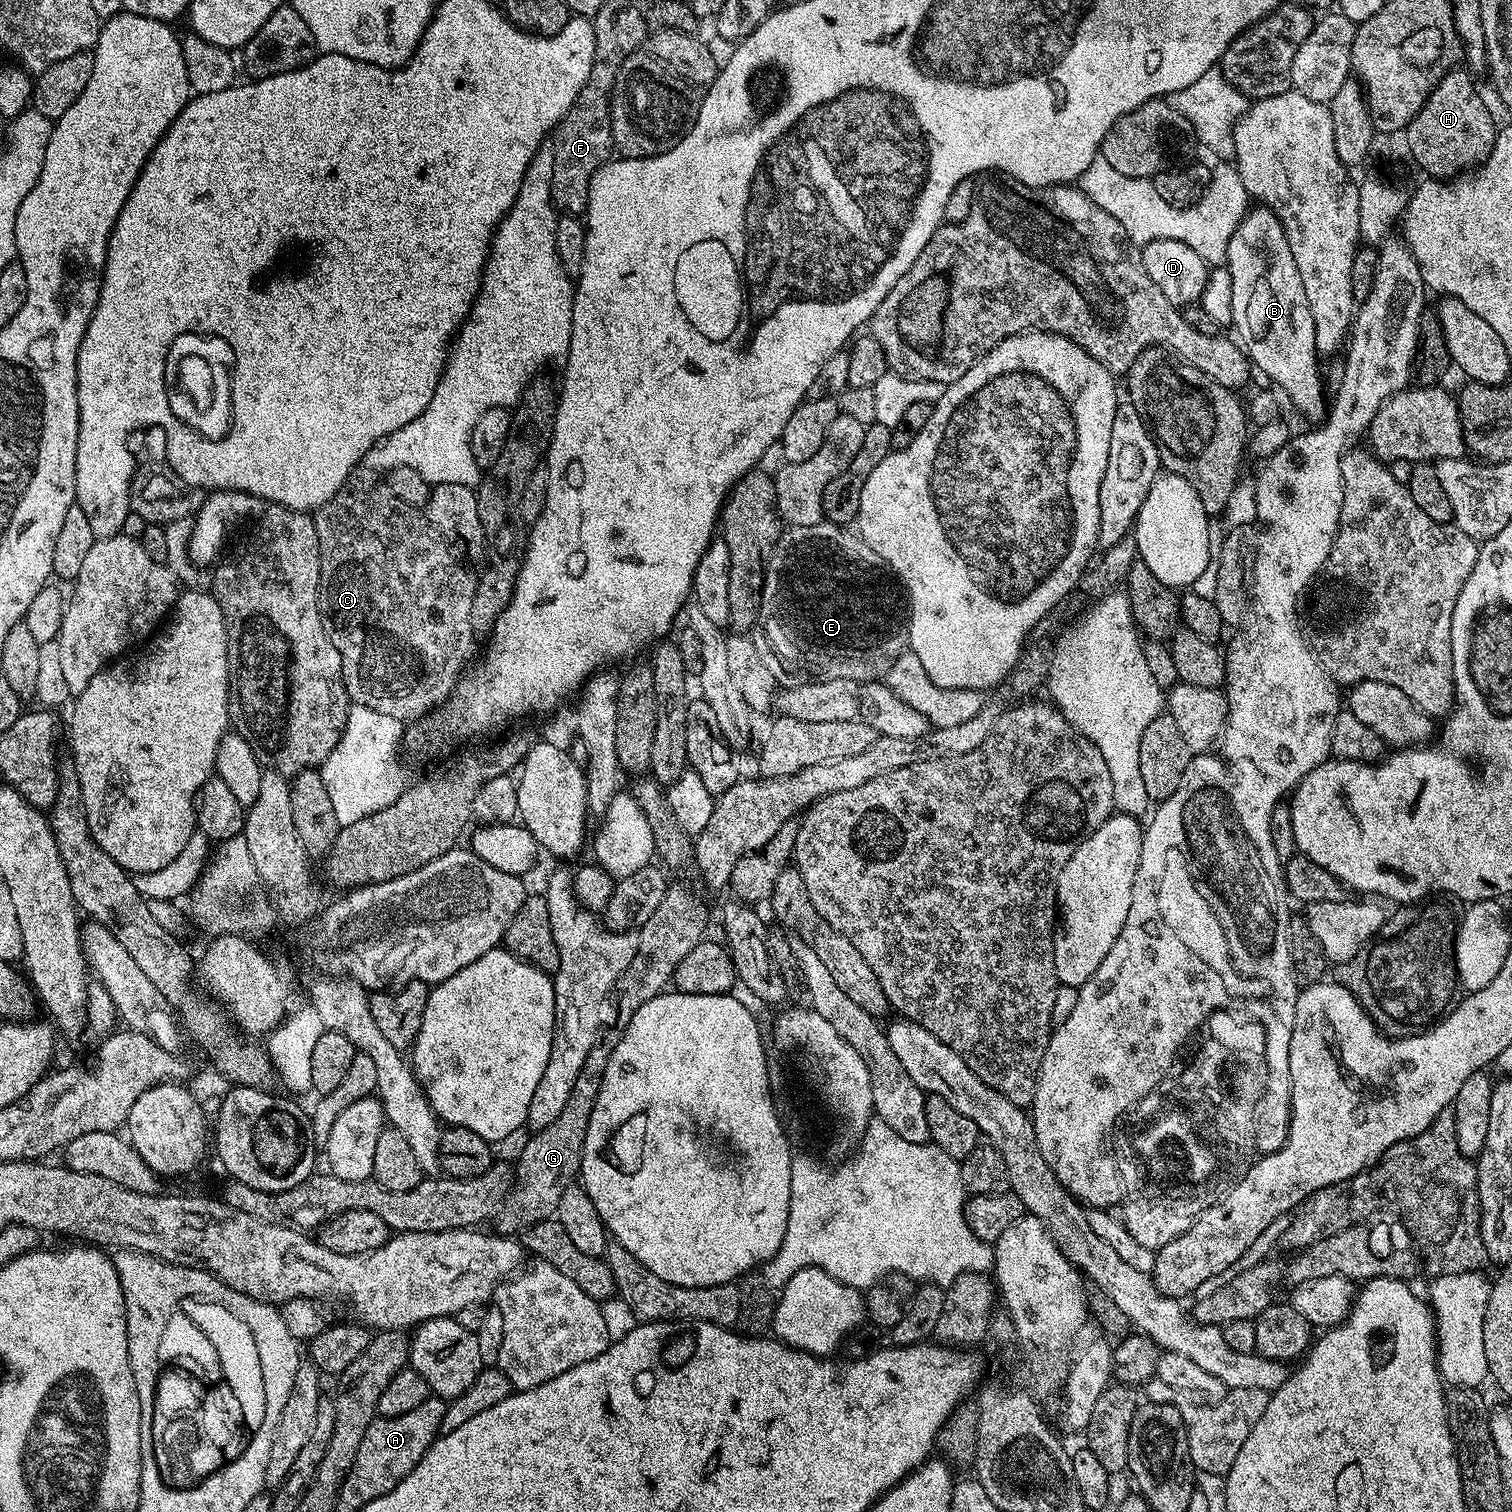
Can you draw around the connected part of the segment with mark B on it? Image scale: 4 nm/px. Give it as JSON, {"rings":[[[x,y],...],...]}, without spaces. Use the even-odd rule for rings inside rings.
{"rings":[[[1249,207],[1238,230],[1234,230],[1230,238],[1226,267],[1230,270],[1230,282],[1234,286],[1231,327],[1236,328],[1235,339],[1248,353],[1249,361],[1255,367],[1257,364],[1277,384],[1275,387],[1281,393],[1284,391],[1288,395],[1289,402],[1306,419],[1316,420],[1312,422],[1323,421],[1326,415],[1326,400],[1324,404],[1324,380],[1320,377],[1322,360],[1316,350],[1314,318],[1310,315],[1306,290],[1302,290],[1302,278],[1298,275],[1298,266],[1294,266],[1294,254],[1290,254],[1282,222],[1269,208]]]}

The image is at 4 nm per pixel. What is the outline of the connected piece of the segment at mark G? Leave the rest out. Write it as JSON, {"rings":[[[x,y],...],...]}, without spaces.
{"rings":[[[605,1047],[592,1048],[583,1063],[581,1073],[578,1074],[574,1090],[570,1092],[570,1100],[566,1102],[565,1109],[550,1126],[529,1137],[514,1166],[515,1182],[512,1191],[497,1207],[494,1225],[496,1224],[495,1231],[499,1235],[514,1236],[523,1233],[529,1226],[551,1219],[555,1215],[562,1191],[573,1183],[579,1173],[590,1114],[593,1112],[598,1090],[601,1089],[602,1074],[605,1073],[609,1054],[610,1050]]]}

